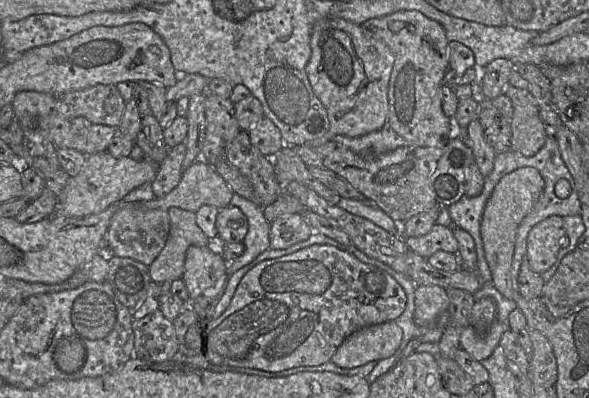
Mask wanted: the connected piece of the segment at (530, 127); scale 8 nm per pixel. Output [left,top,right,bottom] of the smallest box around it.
[493,84,550,156]

